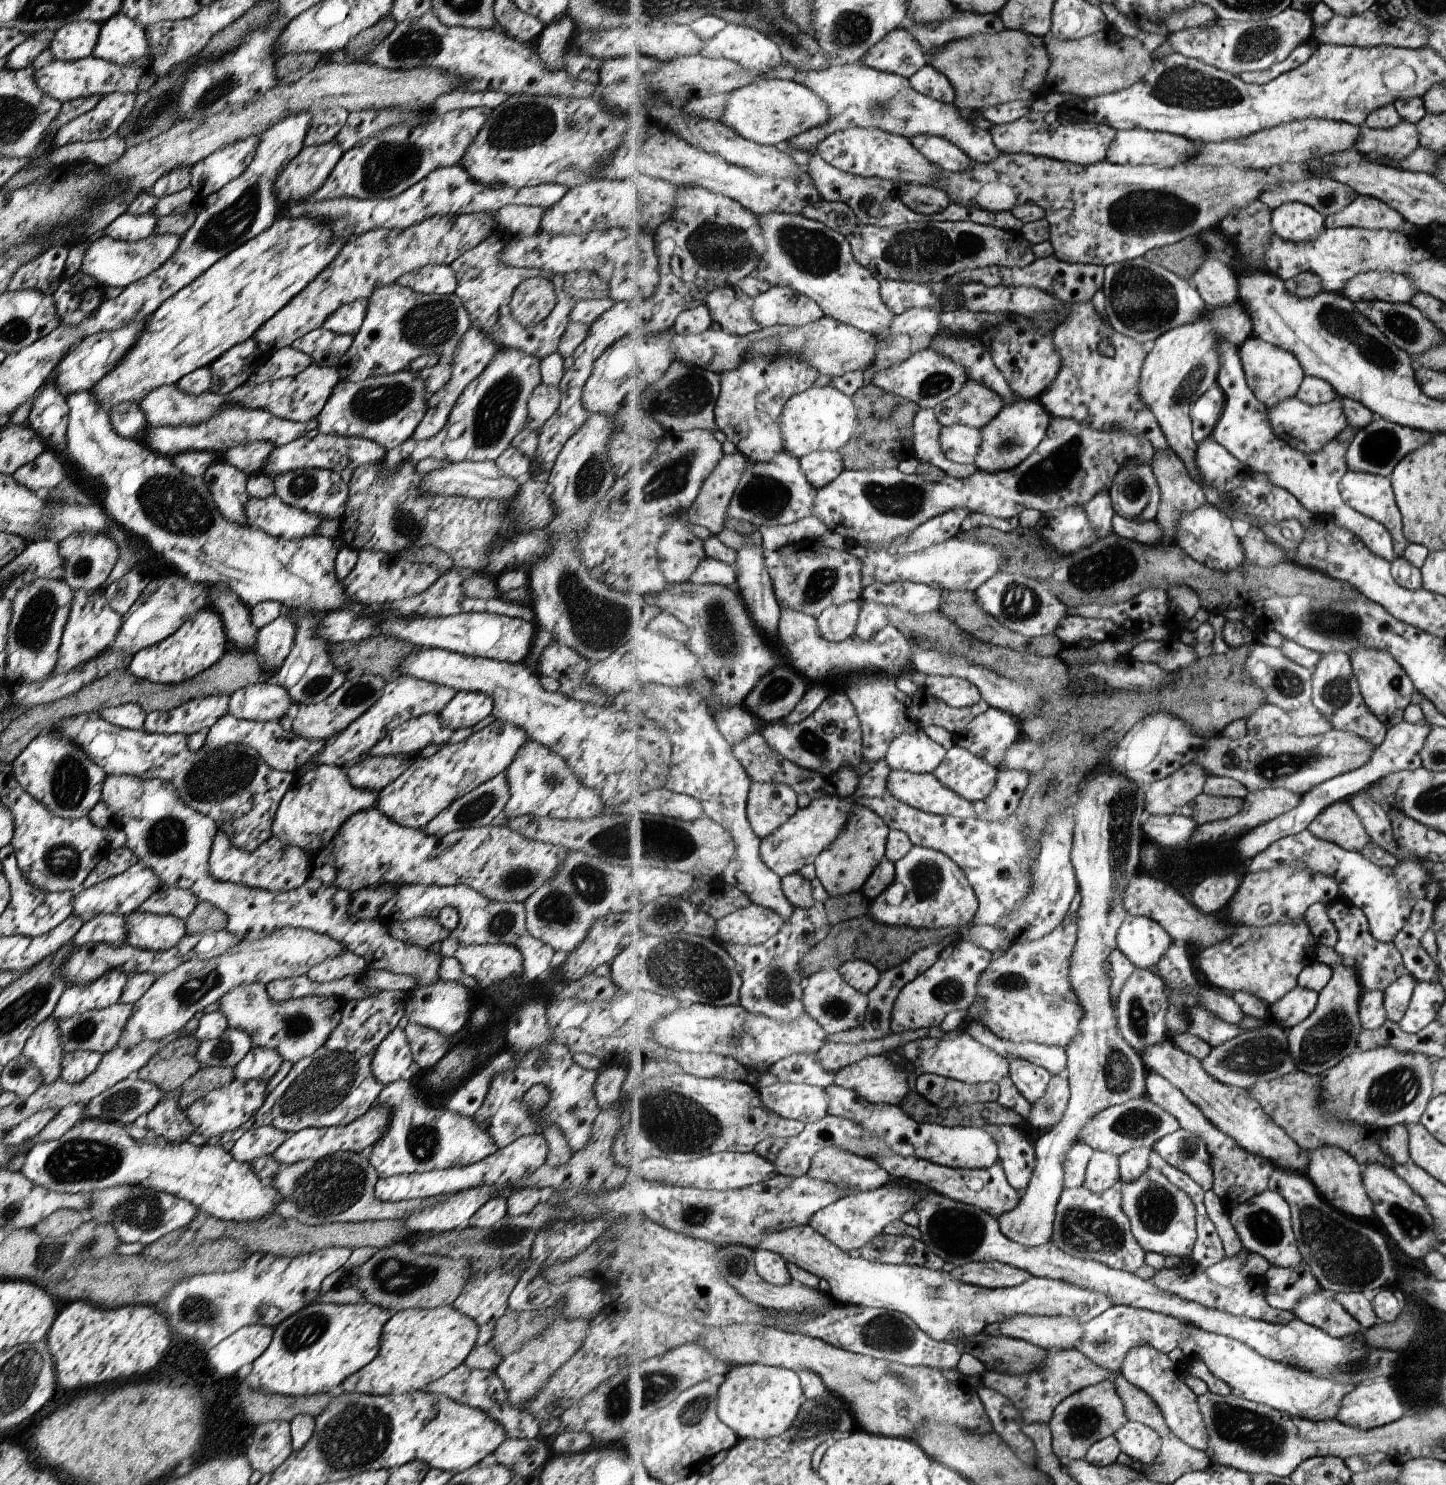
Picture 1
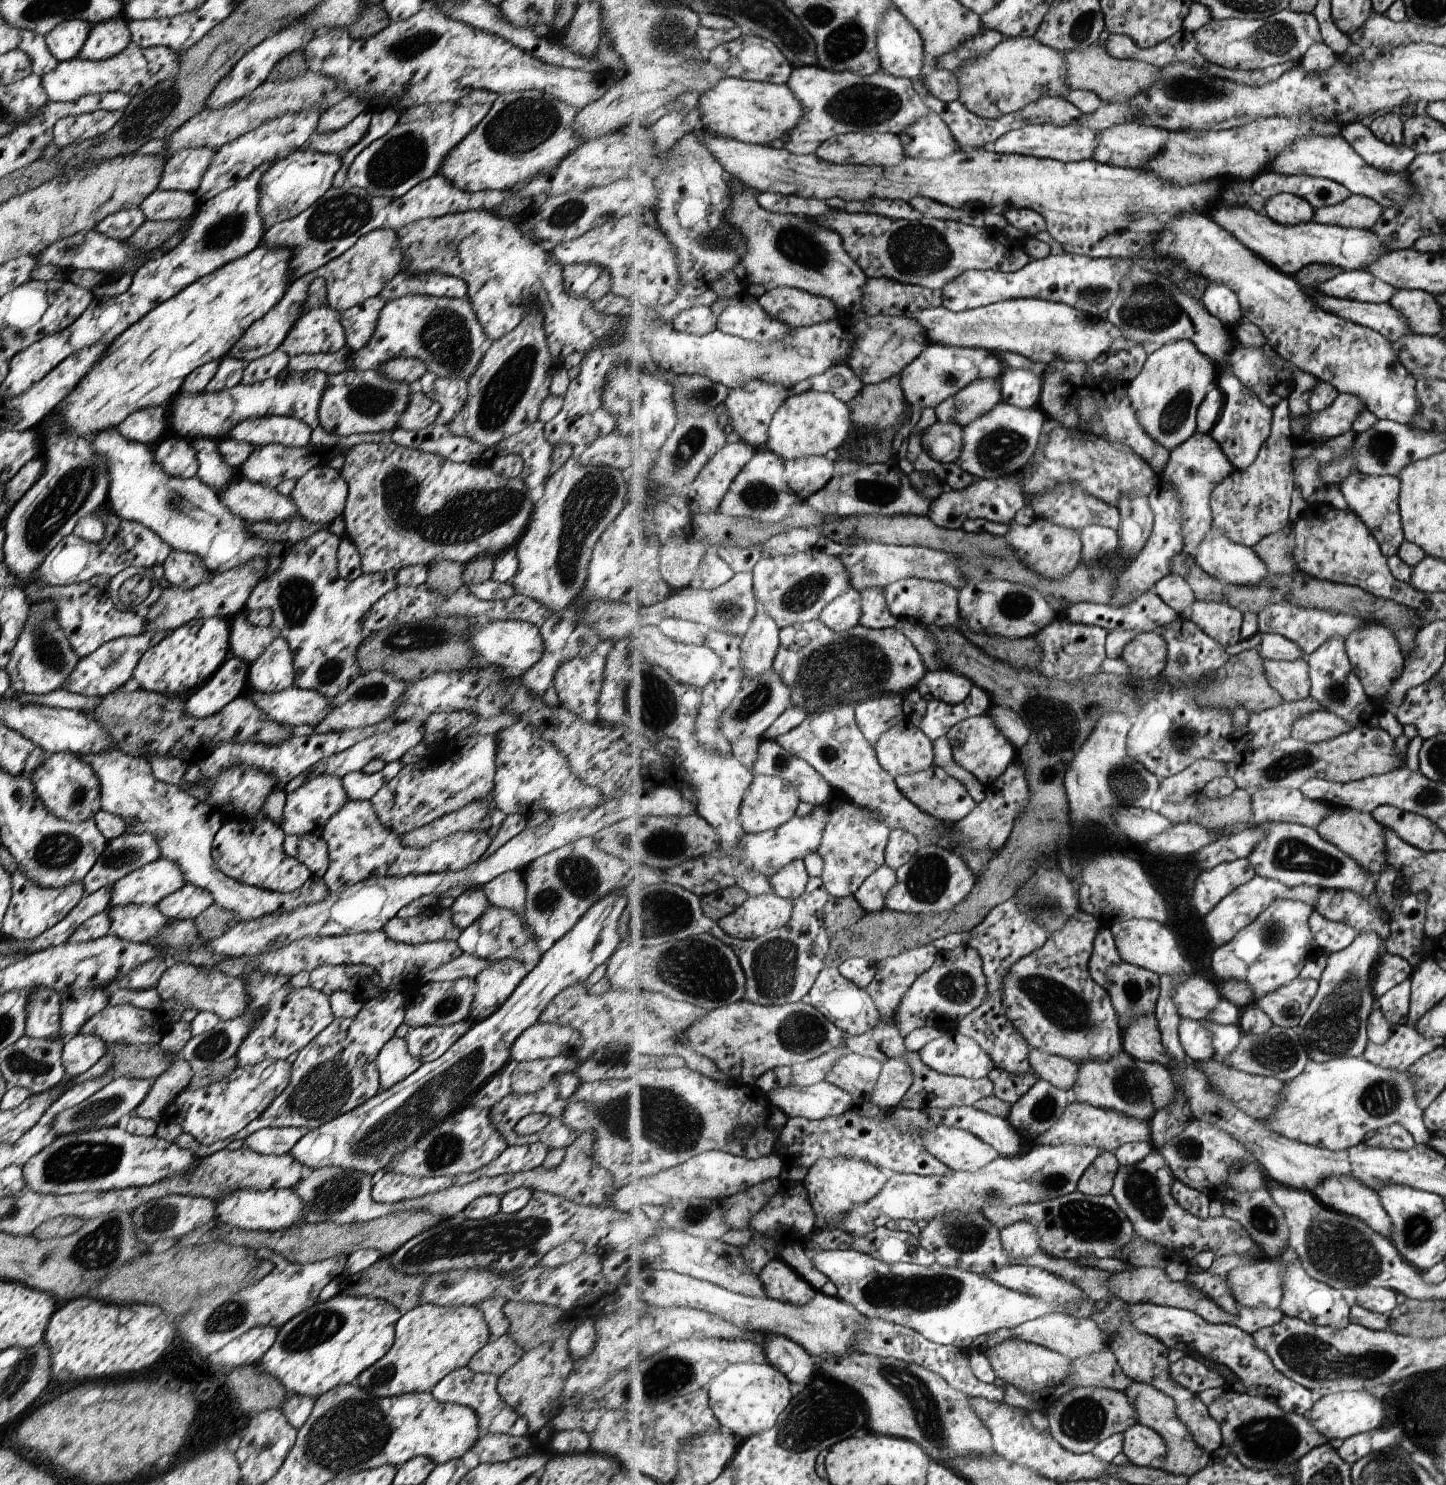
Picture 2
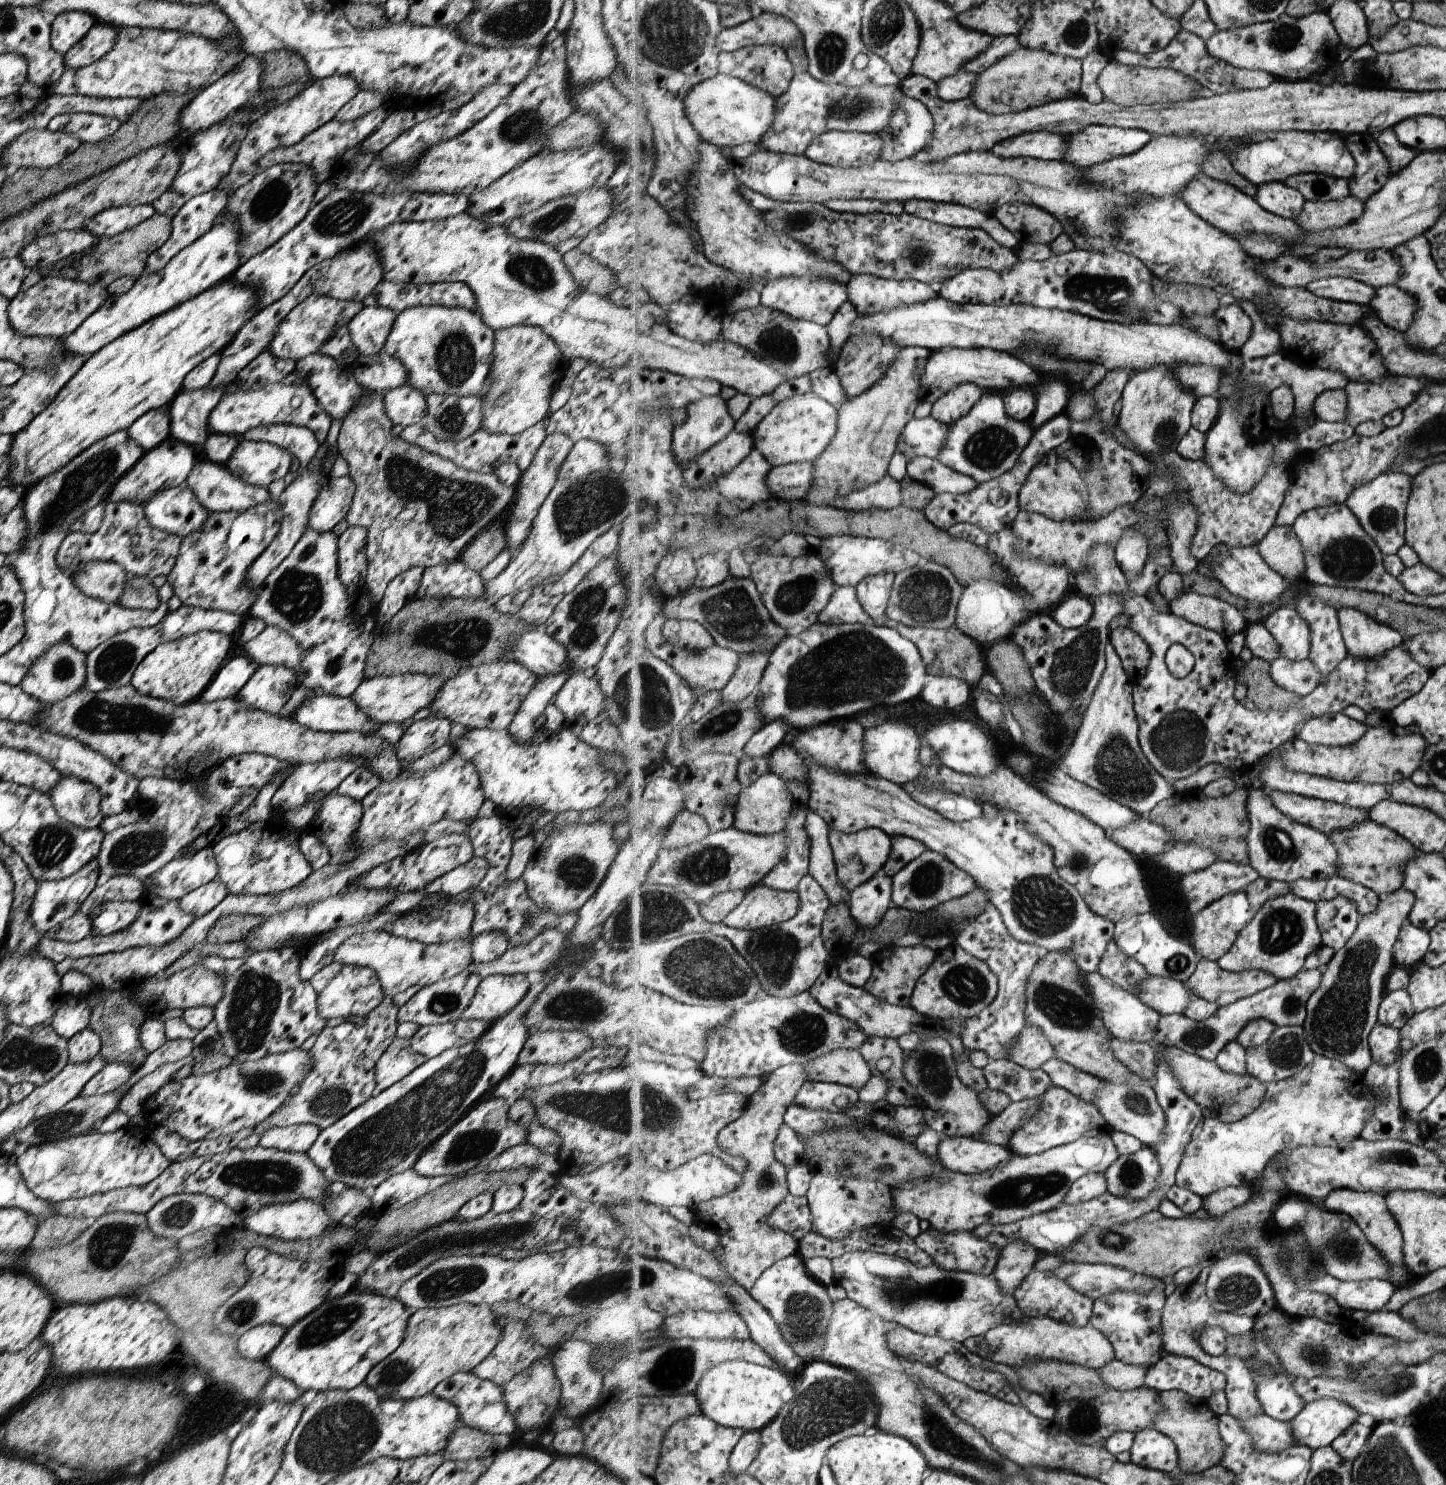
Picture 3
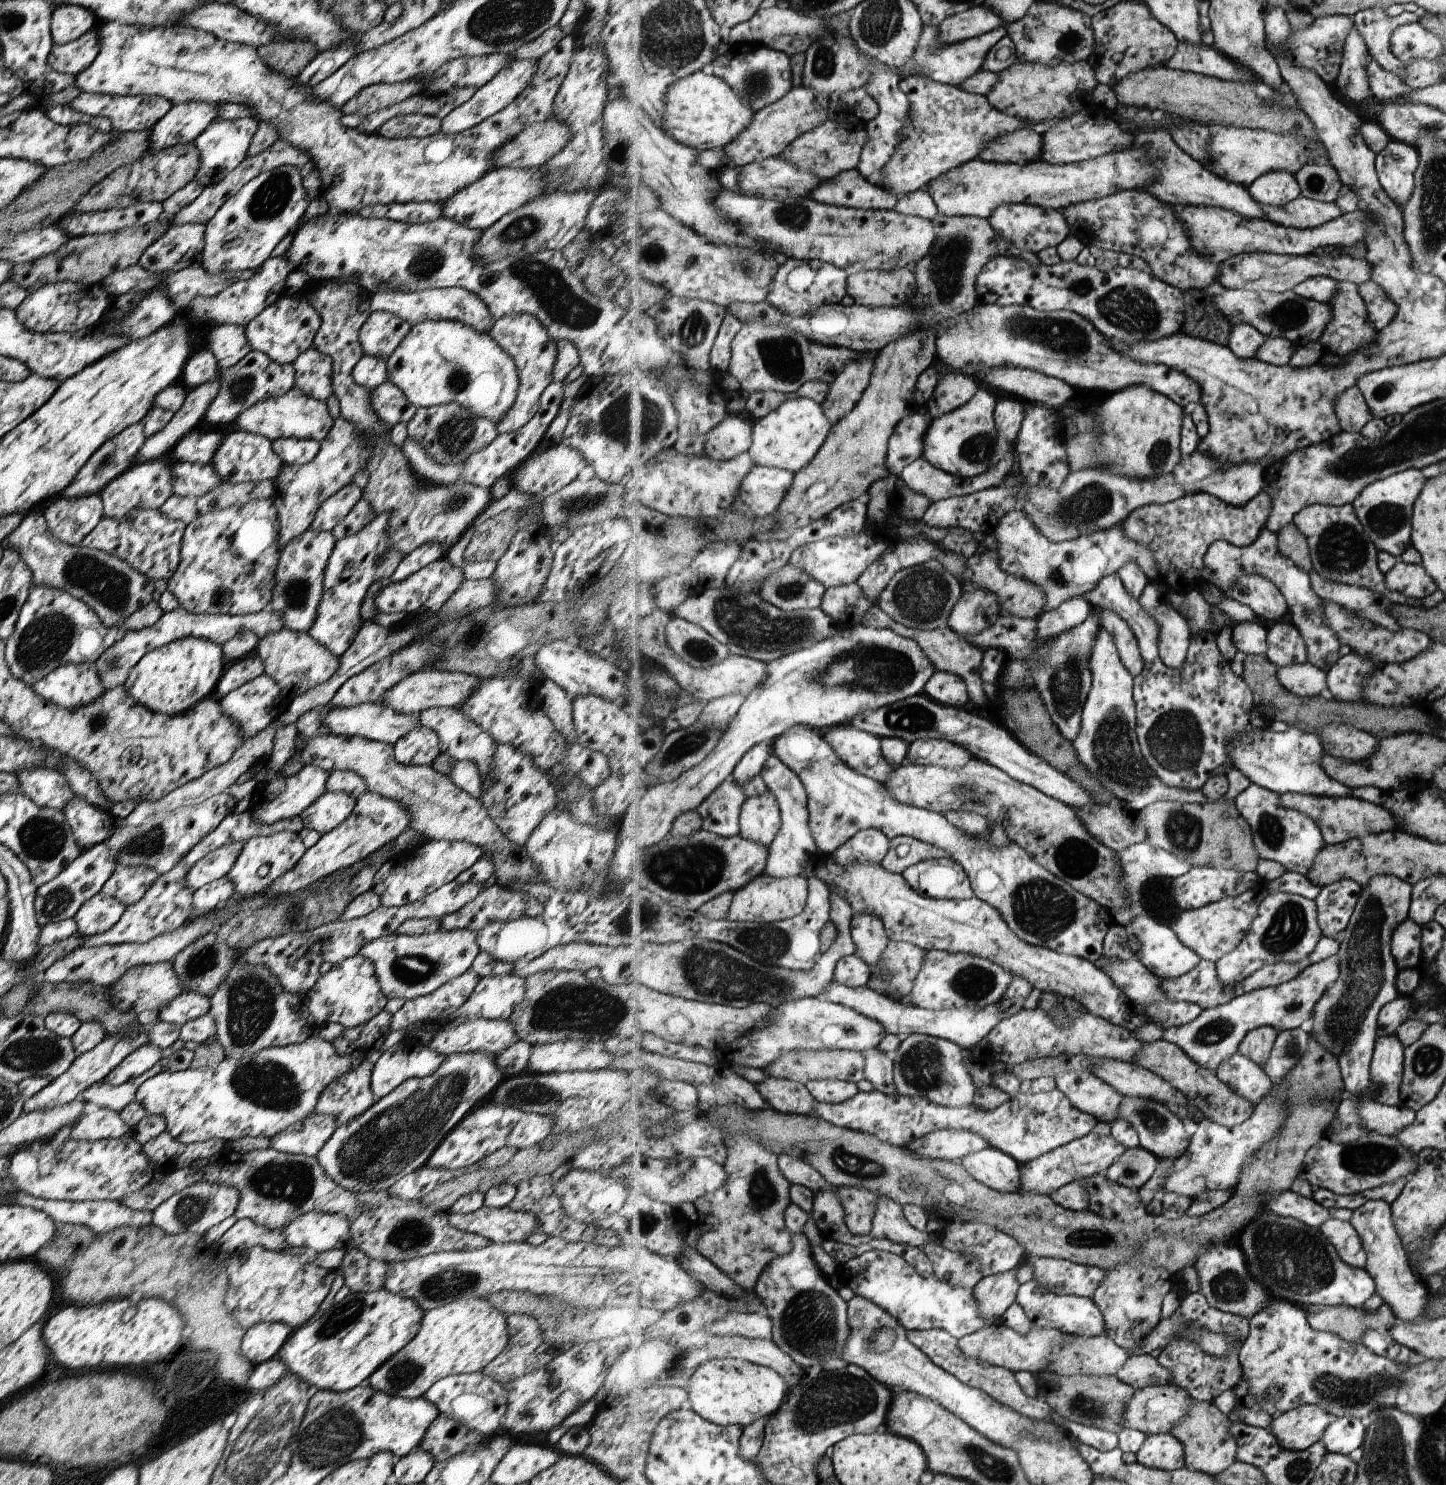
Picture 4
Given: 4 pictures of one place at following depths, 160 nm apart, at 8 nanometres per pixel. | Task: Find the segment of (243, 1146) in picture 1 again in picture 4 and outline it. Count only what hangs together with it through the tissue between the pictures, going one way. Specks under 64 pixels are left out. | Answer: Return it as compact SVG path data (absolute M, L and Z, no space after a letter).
M311 1114L272 1136L269 1148L292 1155L315 1157L336 1128L333 1115Z

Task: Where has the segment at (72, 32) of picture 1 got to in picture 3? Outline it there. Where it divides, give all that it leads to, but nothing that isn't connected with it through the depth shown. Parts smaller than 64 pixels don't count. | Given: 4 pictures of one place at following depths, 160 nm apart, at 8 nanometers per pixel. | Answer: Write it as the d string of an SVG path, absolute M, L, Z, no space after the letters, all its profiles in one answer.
M67 11L59 13L50 24L50 45L60 55L65 54L94 25L95 20L87 12Z

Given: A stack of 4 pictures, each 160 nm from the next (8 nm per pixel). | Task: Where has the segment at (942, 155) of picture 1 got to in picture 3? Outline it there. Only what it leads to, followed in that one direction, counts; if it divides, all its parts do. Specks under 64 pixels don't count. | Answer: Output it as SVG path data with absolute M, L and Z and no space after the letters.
M909 95L898 100L889 126L880 132L884 145L881 159L890 163L911 158L931 144L935 121L924 102Z

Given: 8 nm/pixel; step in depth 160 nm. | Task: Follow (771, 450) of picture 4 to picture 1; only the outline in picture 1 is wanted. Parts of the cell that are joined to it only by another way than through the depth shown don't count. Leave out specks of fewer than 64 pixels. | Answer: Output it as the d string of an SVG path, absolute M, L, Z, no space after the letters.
M829 385L797 393L782 412L781 428L786 450L800 460L815 451L839 451L858 432L861 425L858 412L854 397Z

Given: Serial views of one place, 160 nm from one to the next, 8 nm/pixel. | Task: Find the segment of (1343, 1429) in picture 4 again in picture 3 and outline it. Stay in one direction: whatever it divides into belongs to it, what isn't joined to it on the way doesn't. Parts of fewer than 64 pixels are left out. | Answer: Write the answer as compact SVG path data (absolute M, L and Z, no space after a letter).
M1359 1420L1352 1424L1342 1435L1339 1435L1331 1446L1344 1458L1350 1461L1357 1460L1365 1450L1367 1441L1374 1431L1373 1425L1368 1420Z

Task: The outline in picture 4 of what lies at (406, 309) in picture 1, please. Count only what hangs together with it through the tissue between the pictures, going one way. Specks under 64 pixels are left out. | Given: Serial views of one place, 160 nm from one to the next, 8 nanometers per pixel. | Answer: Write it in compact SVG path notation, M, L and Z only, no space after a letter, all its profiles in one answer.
M423 321L410 326L409 332L396 346L396 349L384 360L384 363L386 364L387 381L399 387L399 390L403 391L403 396L405 396L407 402L414 407L430 407L455 401L455 404L470 410L475 416L489 419L493 423L497 423L502 419L508 409L511 408L518 389L516 368L511 357L505 354L487 333L477 332L475 329L461 324L459 321Z

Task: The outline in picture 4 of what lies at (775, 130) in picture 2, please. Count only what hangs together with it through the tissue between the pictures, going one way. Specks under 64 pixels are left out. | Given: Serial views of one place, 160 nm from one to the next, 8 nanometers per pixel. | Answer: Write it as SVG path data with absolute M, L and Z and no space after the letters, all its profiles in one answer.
M701 70L683 77L673 87L668 88L662 124L663 130L670 137L701 151L723 148L737 139L749 128L754 114L752 106L743 102L726 80L708 70Z

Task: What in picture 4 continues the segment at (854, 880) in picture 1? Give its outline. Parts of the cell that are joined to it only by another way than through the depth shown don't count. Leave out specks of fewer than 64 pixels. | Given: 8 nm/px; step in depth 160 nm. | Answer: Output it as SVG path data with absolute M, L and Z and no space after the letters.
M879 829L859 831L833 854L844 867L855 863L882 863L890 851L891 838Z

